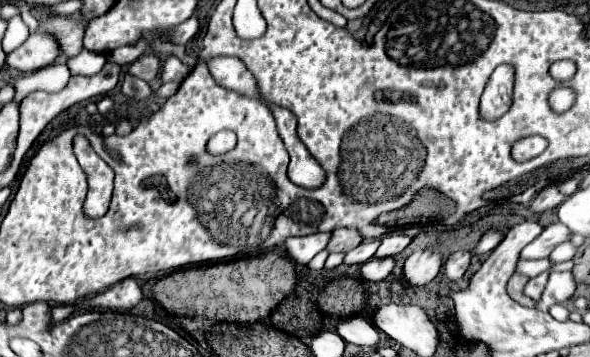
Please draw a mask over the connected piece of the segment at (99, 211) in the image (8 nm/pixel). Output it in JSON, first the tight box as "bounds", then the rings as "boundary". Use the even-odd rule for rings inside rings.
{"bounds":[73,135,113,217],"boundary":[[[81,135],[75,137],[73,150],[89,181],[89,193],[83,205],[85,215],[101,217],[109,209],[111,191],[113,191],[113,169],[91,149],[89,141]]]}

